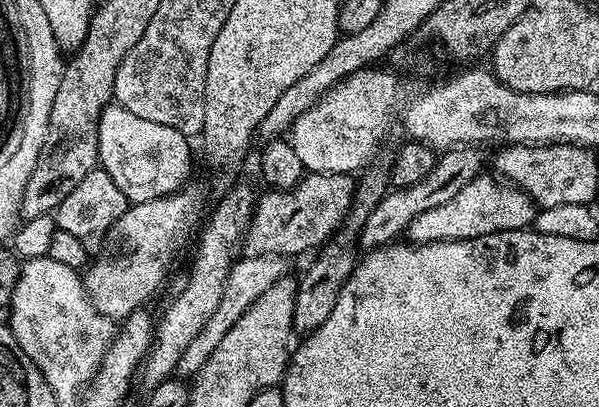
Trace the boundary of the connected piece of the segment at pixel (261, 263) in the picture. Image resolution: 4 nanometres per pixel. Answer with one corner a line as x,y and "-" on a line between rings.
247,256
242,259
236,259
231,267
217,310
211,315
206,326
199,331
197,338
193,338
193,342
189,342
189,346
185,346
185,354
181,354
175,367
175,372
180,377
195,377
201,370
201,366
205,366
209,354
213,354
217,342
221,342
221,338
225,338
225,334
237,322
237,318
241,318
241,314
245,314
245,310
249,310
249,306
253,306
253,302
257,298
261,298
261,294
265,294
265,290
269,290
269,286
273,286
273,282
277,282
289,272
288,261
282,256

